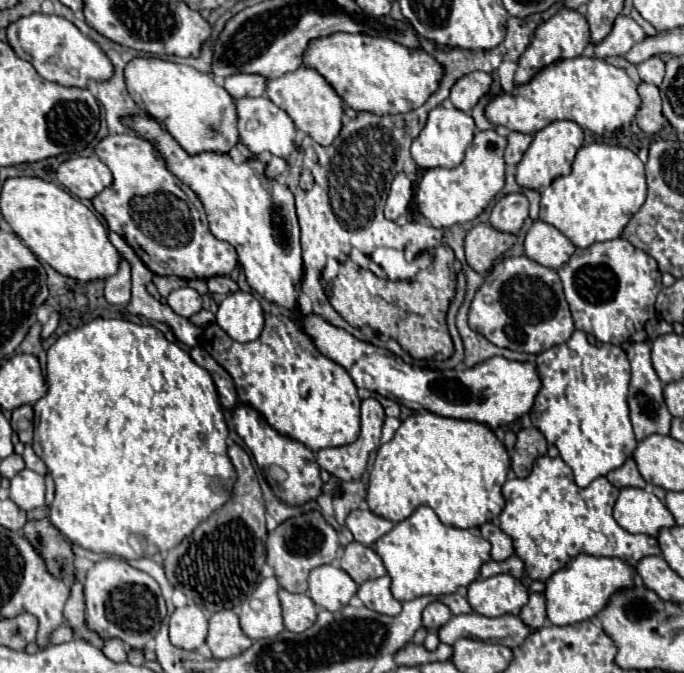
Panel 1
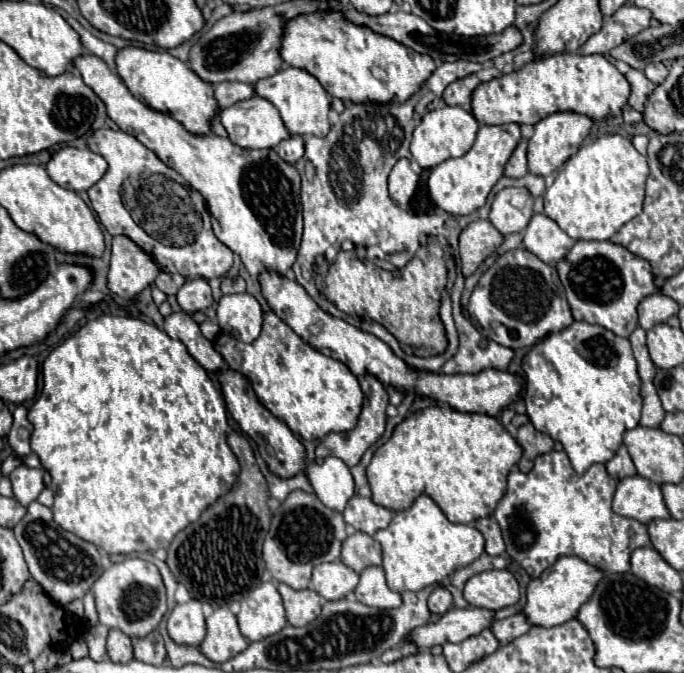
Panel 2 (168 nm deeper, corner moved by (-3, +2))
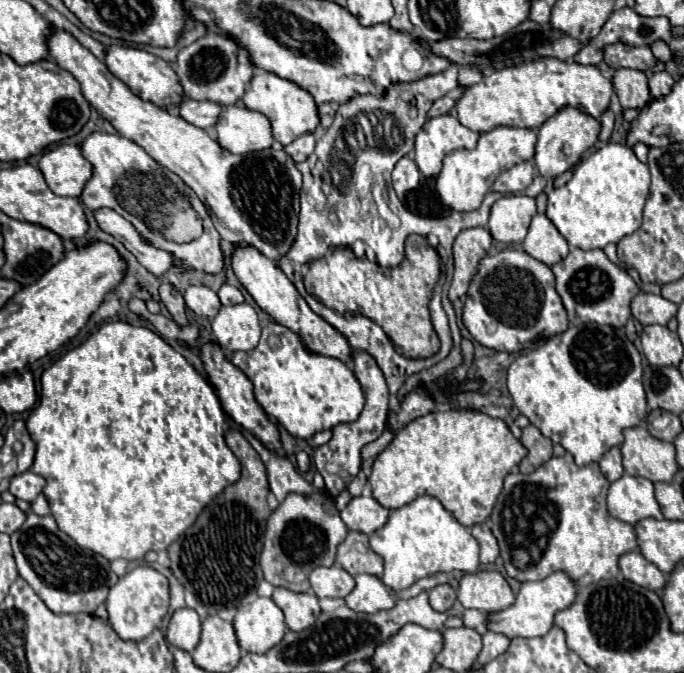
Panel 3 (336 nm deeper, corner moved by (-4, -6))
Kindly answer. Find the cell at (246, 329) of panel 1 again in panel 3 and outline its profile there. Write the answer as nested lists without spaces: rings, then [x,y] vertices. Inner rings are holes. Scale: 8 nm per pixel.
[[[250,304],[222,306],[212,322],[214,338],[220,346],[236,350],[252,350],[260,340],[260,322]]]

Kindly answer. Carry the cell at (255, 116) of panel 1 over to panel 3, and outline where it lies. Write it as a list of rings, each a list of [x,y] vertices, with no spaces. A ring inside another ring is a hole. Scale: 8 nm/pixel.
[[[228,106],[216,122],[216,140],[222,148],[232,154],[248,154],[272,148],[272,124],[270,120],[254,110]]]

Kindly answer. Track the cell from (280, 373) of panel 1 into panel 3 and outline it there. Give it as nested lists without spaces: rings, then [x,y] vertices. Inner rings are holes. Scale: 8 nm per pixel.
[[[270,322],[268,326],[262,328],[262,338],[254,350],[234,352],[230,362],[250,378],[250,382],[254,384],[254,396],[258,404],[264,408],[264,412],[274,416],[296,438],[310,440],[314,434],[332,430],[336,424],[350,424],[360,416],[364,408],[364,392],[350,366],[346,366],[336,358],[312,354],[292,330],[276,322]]]

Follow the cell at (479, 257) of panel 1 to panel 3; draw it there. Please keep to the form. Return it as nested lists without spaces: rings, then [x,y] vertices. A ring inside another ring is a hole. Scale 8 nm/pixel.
[[[468,228],[458,234],[454,242],[454,278],[450,284],[450,300],[460,298],[468,292],[472,276],[480,260],[492,250],[492,236],[486,228]]]

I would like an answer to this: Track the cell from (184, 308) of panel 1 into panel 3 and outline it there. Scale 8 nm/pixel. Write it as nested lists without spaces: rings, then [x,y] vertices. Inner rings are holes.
[[[188,286],[184,292],[184,302],[196,316],[204,316],[210,320],[220,310],[220,300],[208,286]]]

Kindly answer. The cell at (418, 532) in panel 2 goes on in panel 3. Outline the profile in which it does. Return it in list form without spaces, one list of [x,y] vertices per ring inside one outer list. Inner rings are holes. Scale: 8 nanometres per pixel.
[[[420,496],[398,510],[390,510],[388,522],[370,536],[370,548],[384,558],[382,582],[394,592],[406,590],[416,580],[438,572],[476,572],[480,566],[480,546],[476,538],[432,496]]]

